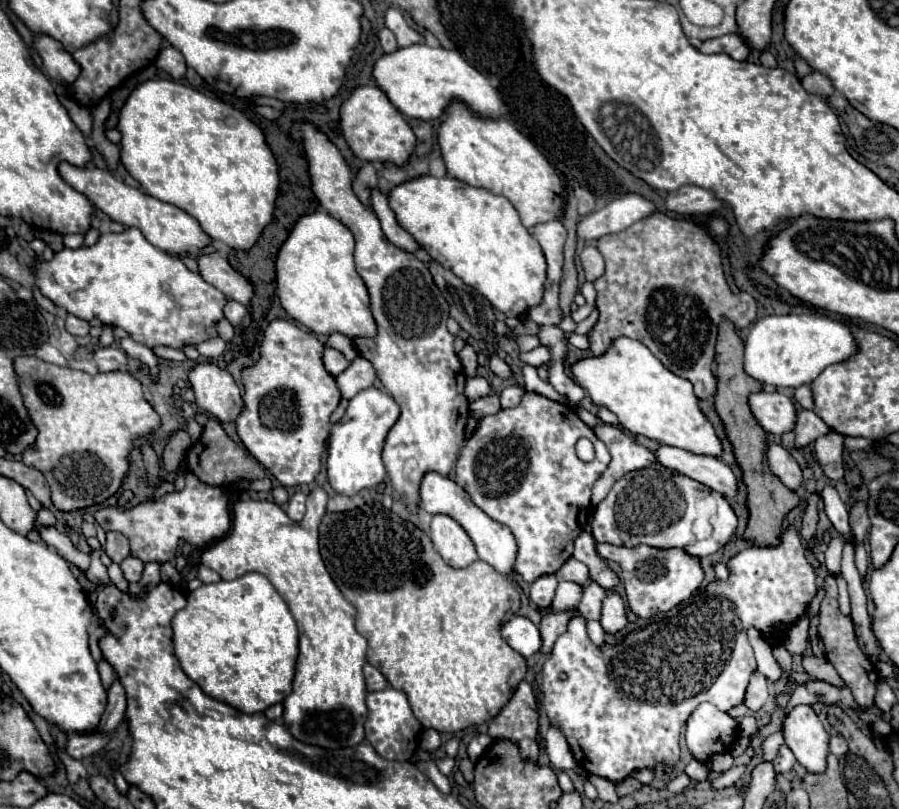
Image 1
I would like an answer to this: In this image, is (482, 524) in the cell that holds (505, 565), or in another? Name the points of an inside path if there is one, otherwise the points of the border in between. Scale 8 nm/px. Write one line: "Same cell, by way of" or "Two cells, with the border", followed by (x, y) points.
Same cell, by way of (498, 545)

